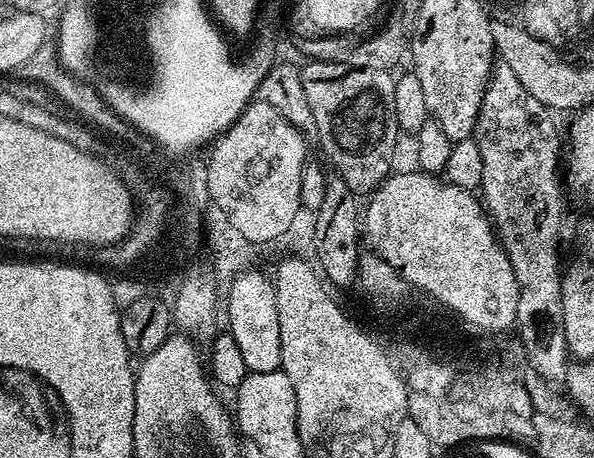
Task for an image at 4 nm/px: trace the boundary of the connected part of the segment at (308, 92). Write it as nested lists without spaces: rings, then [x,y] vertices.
[[[348,67],[341,72],[340,76],[327,76],[324,80],[304,79],[305,96],[317,122],[317,144],[331,159],[334,175],[341,177],[345,186],[356,194],[370,194],[392,175],[391,163],[395,160],[395,147],[401,137],[395,109],[396,77],[385,68]]]

